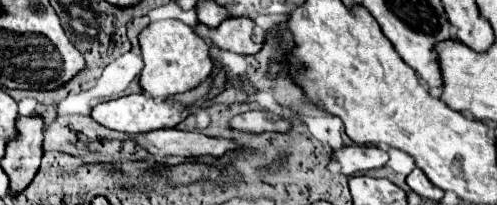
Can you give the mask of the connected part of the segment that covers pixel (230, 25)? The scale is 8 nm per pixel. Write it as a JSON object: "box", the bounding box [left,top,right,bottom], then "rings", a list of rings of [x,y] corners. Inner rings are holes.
{"box":[193,18,265,54],"rings":[[[225,18],[217,30],[205,30],[205,26],[193,24],[193,32],[201,38],[209,38],[215,46],[237,54],[257,54],[265,40],[265,32],[259,26],[255,40],[255,22],[251,18]]]}

